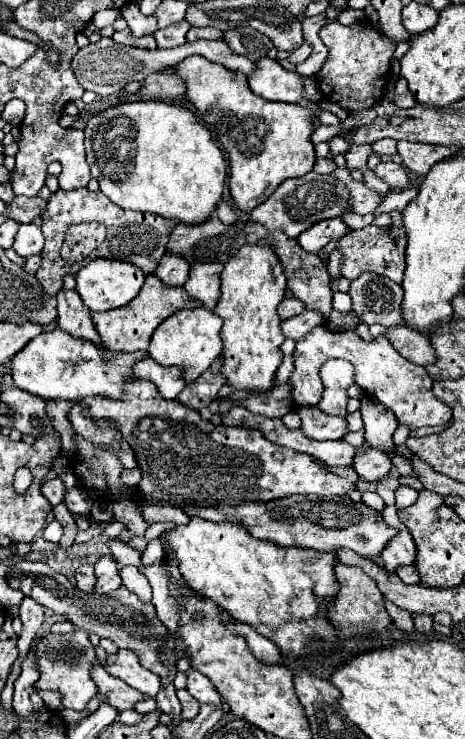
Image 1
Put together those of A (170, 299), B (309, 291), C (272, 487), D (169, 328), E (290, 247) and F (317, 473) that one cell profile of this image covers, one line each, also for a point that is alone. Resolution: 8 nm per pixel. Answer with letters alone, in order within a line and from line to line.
A
B E
C F
D

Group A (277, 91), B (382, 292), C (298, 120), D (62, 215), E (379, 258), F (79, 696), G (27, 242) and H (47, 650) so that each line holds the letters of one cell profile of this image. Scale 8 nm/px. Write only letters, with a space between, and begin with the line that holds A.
A
B
C
D
E
F H
G

